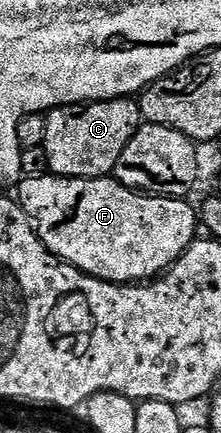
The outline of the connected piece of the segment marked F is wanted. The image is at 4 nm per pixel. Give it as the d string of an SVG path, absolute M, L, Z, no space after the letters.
M44 174L22 178L19 202L35 220L45 248L91 277L108 283L152 281L164 275L198 238L198 212L184 198L135 191L113 177L68 179Z

